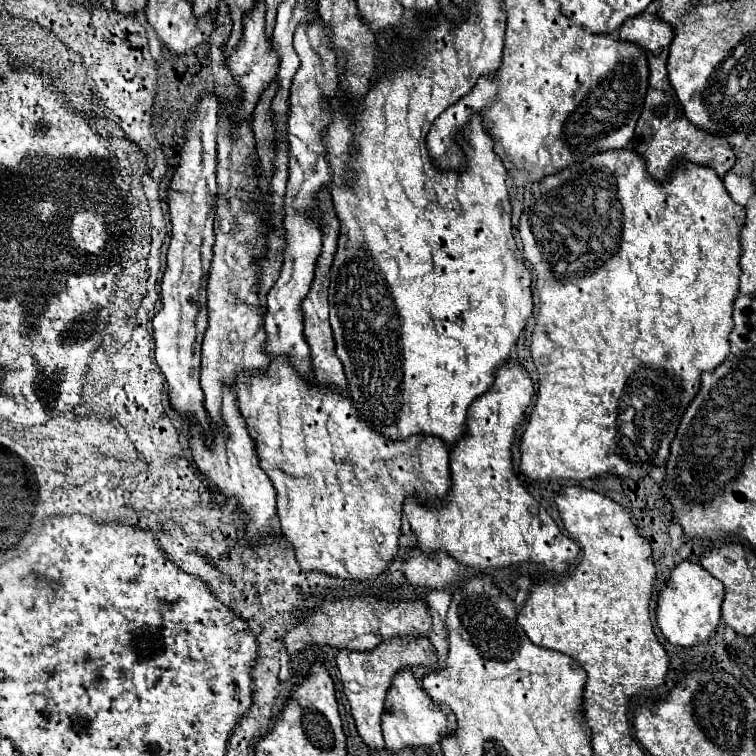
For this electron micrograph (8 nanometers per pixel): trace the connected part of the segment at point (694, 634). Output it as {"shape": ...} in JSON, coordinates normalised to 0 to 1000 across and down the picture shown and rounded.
{"shape":[[[899,743],[889,751],[886,765],[870,783],[868,823],[876,839],[897,854],[921,854],[939,844],[952,823],[952,802],[958,791],[958,775],[937,754],[921,743]]]}

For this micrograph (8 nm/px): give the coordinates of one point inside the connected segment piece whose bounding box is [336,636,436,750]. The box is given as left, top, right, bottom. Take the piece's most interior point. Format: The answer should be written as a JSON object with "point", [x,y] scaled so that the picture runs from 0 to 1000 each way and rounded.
{"point":[484,894]}

